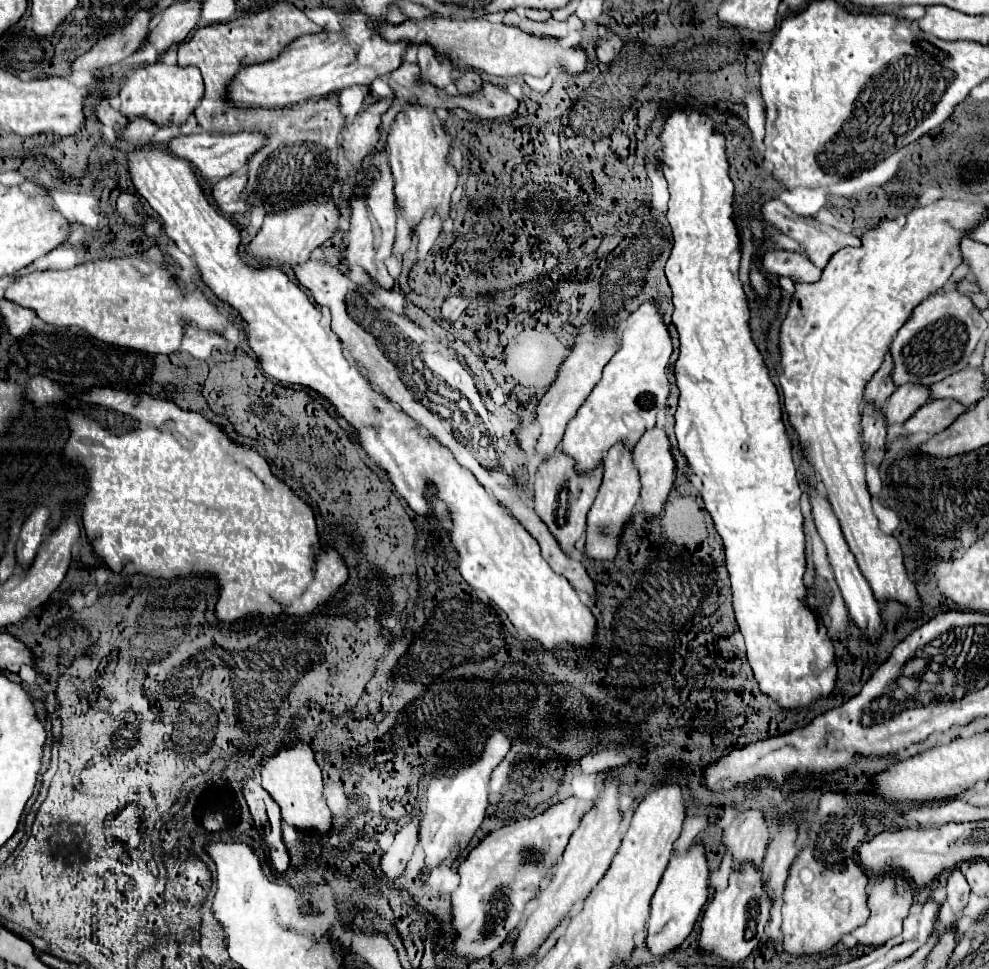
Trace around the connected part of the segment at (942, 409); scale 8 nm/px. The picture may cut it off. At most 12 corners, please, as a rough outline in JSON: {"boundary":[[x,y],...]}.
{"boundary":[[932,400],[904,422],[908,432],[944,432],[968,408]]}

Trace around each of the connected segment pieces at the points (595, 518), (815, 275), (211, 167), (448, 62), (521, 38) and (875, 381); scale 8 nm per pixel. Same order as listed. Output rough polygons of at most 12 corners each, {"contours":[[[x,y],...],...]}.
{"contours":[[[632,450],[604,456],[604,480],[588,512],[586,552],[612,560],[640,496]],[[770,250],[762,266],[770,274],[816,282],[822,270],[808,256]],[[196,116],[160,128],[170,142],[202,178],[238,172],[266,142],[258,132],[202,132]],[[420,44],[418,64],[424,80],[438,88],[452,82],[452,58]],[[462,18],[378,24],[416,46],[422,30],[458,64],[490,76],[586,68],[586,52],[516,26]],[[886,352],[882,366],[868,382],[866,402],[886,408],[896,390],[894,360]]]}

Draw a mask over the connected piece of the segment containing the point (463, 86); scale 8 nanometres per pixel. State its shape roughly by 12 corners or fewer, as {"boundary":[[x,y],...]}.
{"boundary":[[474,70],[464,72],[456,82],[458,92],[480,90],[482,78]]}

